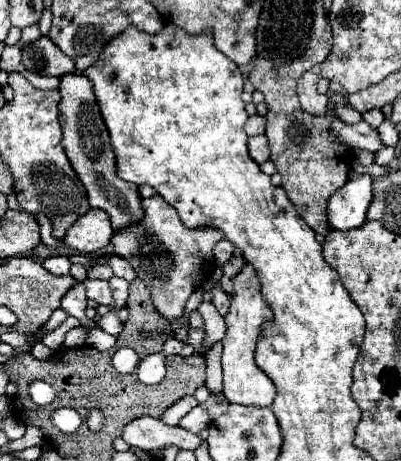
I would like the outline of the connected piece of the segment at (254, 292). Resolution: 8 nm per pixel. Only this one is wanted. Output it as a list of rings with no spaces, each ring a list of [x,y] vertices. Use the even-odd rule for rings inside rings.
[[[245,263],[239,271],[239,275],[233,279],[233,295],[229,313],[225,315],[225,337],[223,337],[223,395],[229,399],[229,403],[239,405],[253,405],[253,407],[271,407],[275,399],[275,385],[273,381],[255,365],[255,347],[261,337],[261,329],[267,321],[273,319],[273,311],[269,309],[267,301],[261,295],[261,281],[257,277],[257,271],[251,267],[251,263]]]

